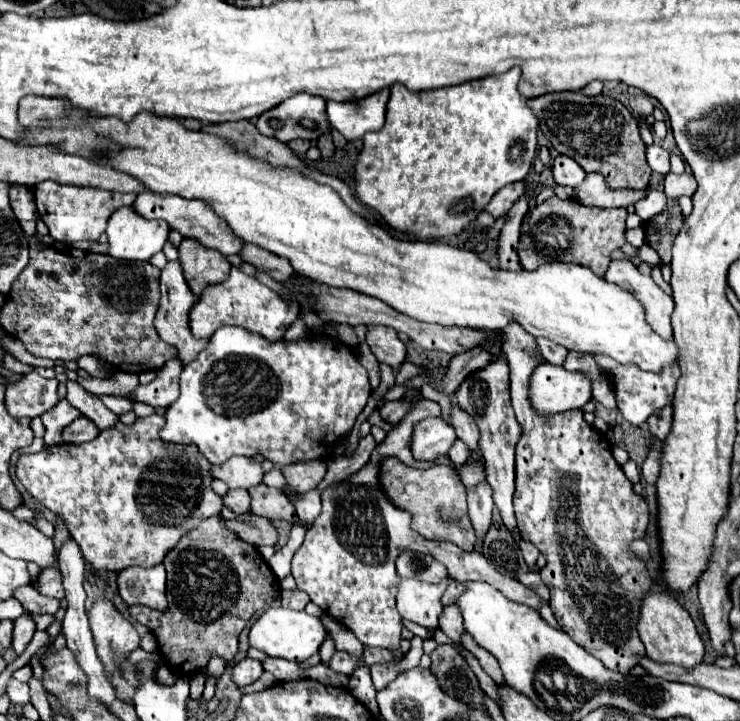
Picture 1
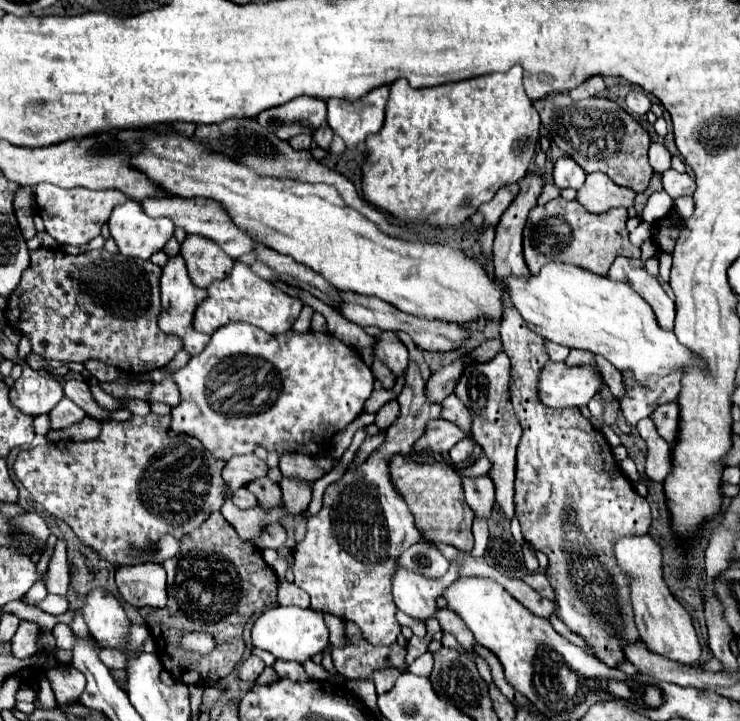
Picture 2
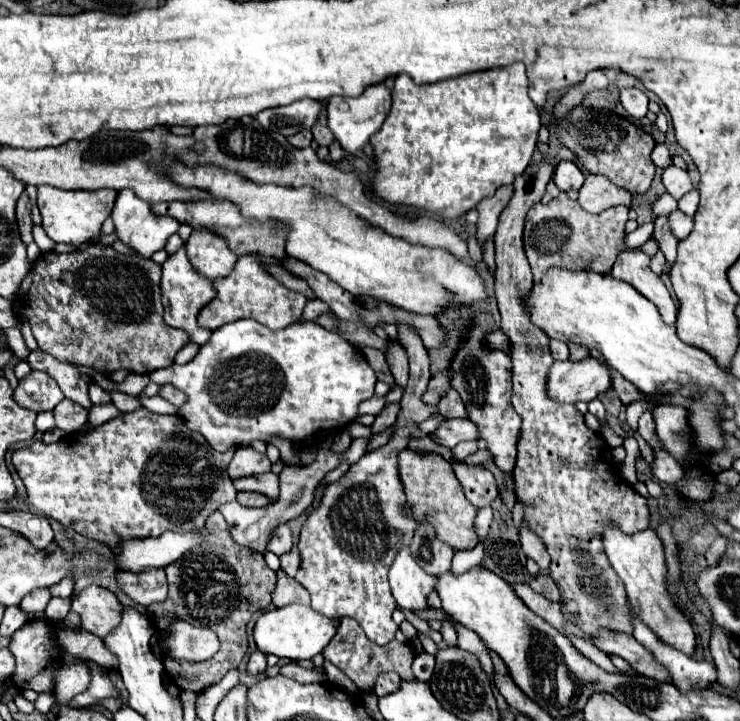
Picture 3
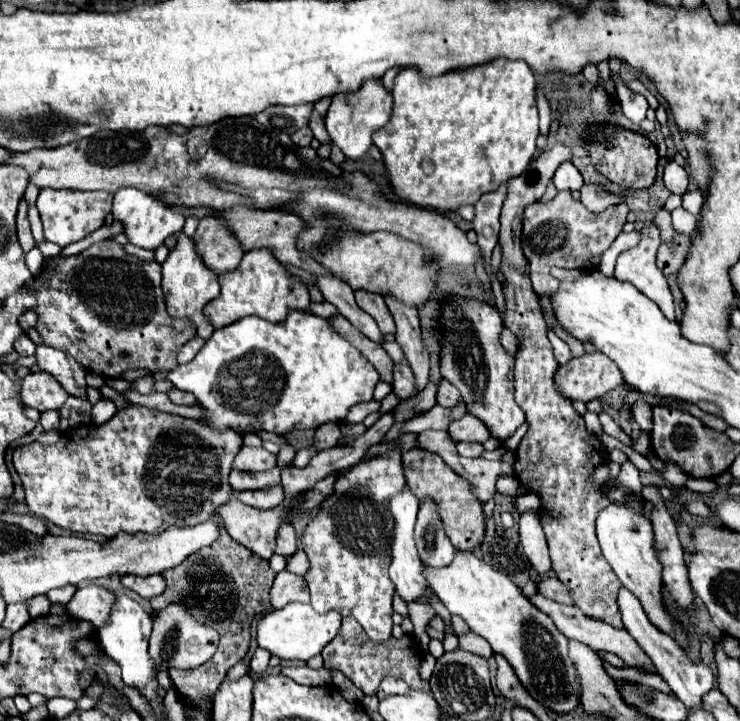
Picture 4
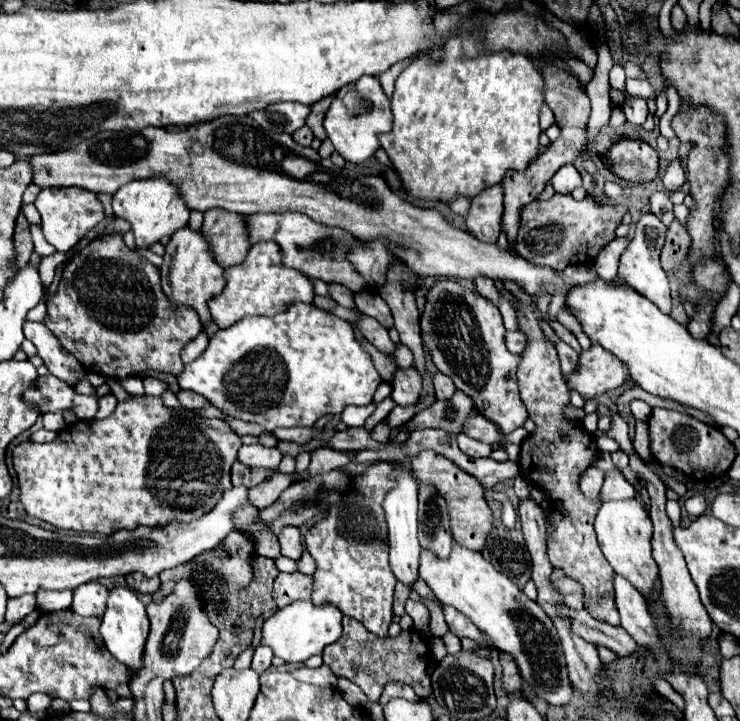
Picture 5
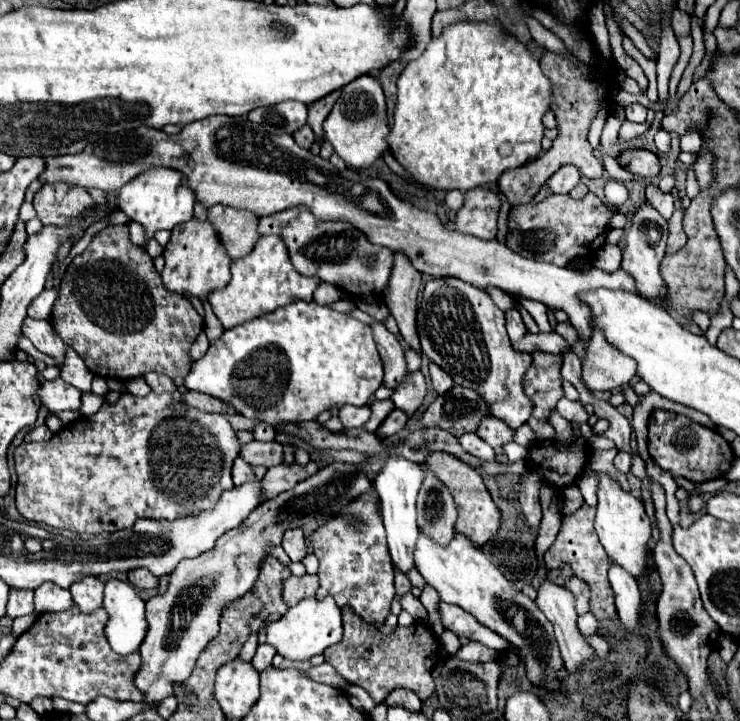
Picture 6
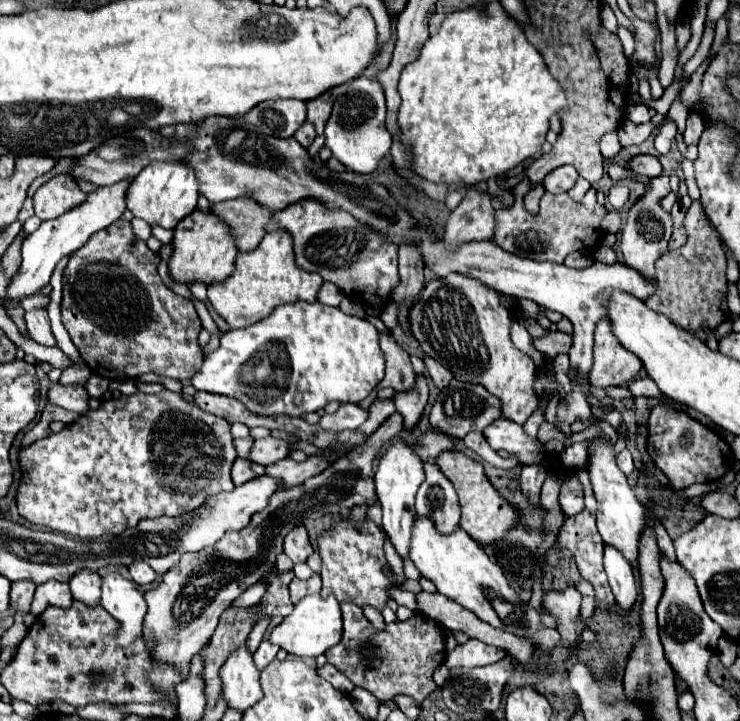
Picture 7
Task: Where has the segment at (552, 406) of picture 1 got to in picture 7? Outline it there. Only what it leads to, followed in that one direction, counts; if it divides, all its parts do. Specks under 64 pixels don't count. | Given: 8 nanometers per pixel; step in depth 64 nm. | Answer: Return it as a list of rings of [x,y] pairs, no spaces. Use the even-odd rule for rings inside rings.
[[[602,318],[594,332],[594,364],[588,374],[590,384],[598,388],[626,386],[640,370],[640,360],[618,344],[616,336],[612,336],[612,326]]]

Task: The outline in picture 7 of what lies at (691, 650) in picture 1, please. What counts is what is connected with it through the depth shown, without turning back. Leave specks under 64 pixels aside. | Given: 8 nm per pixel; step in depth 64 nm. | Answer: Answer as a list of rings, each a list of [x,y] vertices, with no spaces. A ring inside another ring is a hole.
[[[598,438],[588,440],[590,442],[590,450],[592,450],[592,458],[590,458],[590,480],[592,480],[592,488],[598,500],[598,510],[596,510],[596,526],[598,532],[604,540],[606,546],[616,548],[628,562],[630,566],[638,564],[638,544],[640,544],[640,536],[642,530],[646,526],[646,508],[636,500],[634,492],[630,490],[626,476],[616,468],[614,462],[614,454],[612,454],[612,446],[610,444],[598,444]]]

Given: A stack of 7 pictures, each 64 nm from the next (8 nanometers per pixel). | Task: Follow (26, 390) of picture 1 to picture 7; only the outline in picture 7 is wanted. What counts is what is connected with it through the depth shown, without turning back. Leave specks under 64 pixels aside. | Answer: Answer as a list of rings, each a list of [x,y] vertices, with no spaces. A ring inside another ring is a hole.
[[[50,384],[48,388],[48,402],[78,414],[88,412],[88,392],[84,386],[62,386]]]

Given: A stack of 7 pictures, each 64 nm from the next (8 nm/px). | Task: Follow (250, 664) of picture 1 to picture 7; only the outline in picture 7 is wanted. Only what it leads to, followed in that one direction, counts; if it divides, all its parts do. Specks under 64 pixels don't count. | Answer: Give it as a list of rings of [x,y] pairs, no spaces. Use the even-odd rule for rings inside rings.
[[[262,640],[260,648],[254,652],[254,664],[256,664],[256,668],[258,668],[258,670],[266,668],[266,666],[276,658],[278,650],[280,650],[280,648],[276,648],[276,644],[270,644],[268,640]]]

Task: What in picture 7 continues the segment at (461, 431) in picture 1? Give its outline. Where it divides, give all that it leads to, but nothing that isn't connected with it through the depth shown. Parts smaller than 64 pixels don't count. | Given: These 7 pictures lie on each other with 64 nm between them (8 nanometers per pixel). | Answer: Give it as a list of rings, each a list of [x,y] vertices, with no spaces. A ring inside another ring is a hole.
[[[424,356],[424,364],[426,364],[428,374],[430,374],[430,378],[432,378],[432,382],[436,384],[438,390],[442,390],[442,388],[446,388],[446,386],[450,384],[452,374],[448,372],[448,368],[444,368],[442,364],[438,364],[438,362],[432,360],[430,356]]]

